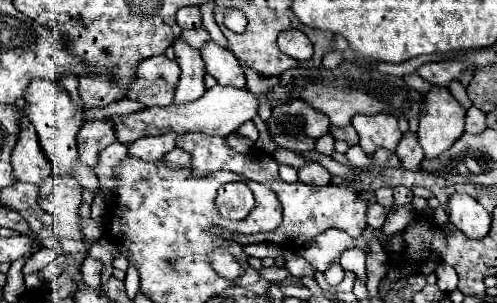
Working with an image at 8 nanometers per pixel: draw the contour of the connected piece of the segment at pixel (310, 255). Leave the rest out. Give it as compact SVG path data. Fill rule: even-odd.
M366 226L366 230L362 232L360 238L352 238L348 236L346 232L340 232L340 230L328 230L328 232L322 232L320 236L316 236L312 242L308 242L300 254L318 270L318 272L324 272L330 262L338 260L340 254L348 248L362 248L366 250L366 244L368 240L376 236L382 244L386 240L386 236L380 232L380 230L372 230L370 226Z

